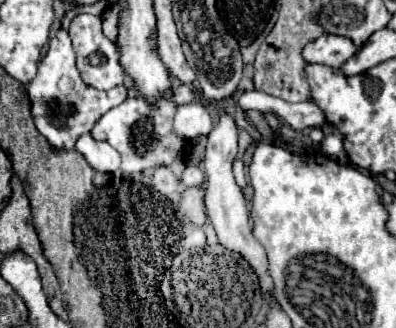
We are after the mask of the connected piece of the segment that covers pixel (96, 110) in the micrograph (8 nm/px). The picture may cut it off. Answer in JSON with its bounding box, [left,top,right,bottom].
[26,30,126,150]

